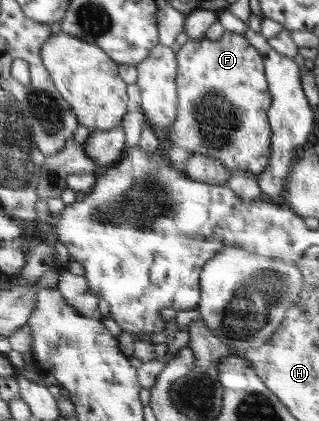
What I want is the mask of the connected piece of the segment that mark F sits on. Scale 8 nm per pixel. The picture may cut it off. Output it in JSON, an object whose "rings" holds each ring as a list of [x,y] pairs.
{"rings":[[[226,31],[215,41],[207,38],[188,39],[176,53],[178,104],[175,123],[167,135],[165,148],[176,146],[217,159],[229,173],[245,171],[257,177],[269,165],[272,131],[268,109],[272,102],[264,74],[263,58],[244,34]]]}

